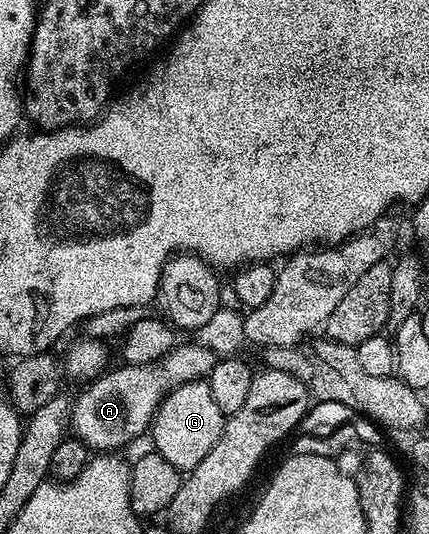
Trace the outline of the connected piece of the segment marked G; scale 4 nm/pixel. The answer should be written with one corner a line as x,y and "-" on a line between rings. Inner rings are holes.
196,379
181,384
164,395
154,415
153,450
178,471
189,473
193,467
200,465
200,461
204,461
204,457
208,457
208,453
212,453
212,447
220,441
223,422
222,410
212,398
209,382

